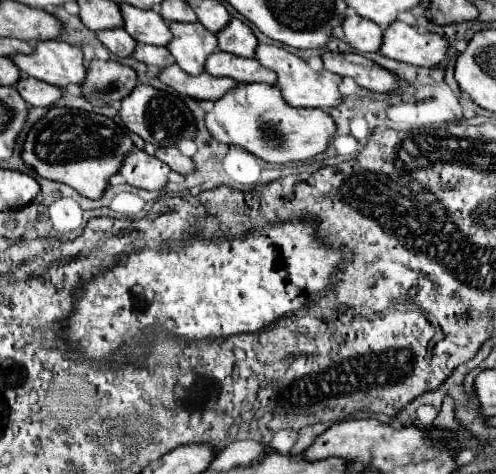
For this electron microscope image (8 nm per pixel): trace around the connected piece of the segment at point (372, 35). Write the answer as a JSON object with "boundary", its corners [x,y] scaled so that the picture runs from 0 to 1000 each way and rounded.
{"boundary":[[[700,34],[688,51],[692,63],[692,89],[704,93],[716,110],[760,110],[764,93],[772,84],[772,63],[760,51],[748,51],[748,42],[732,42],[728,34]]]}

